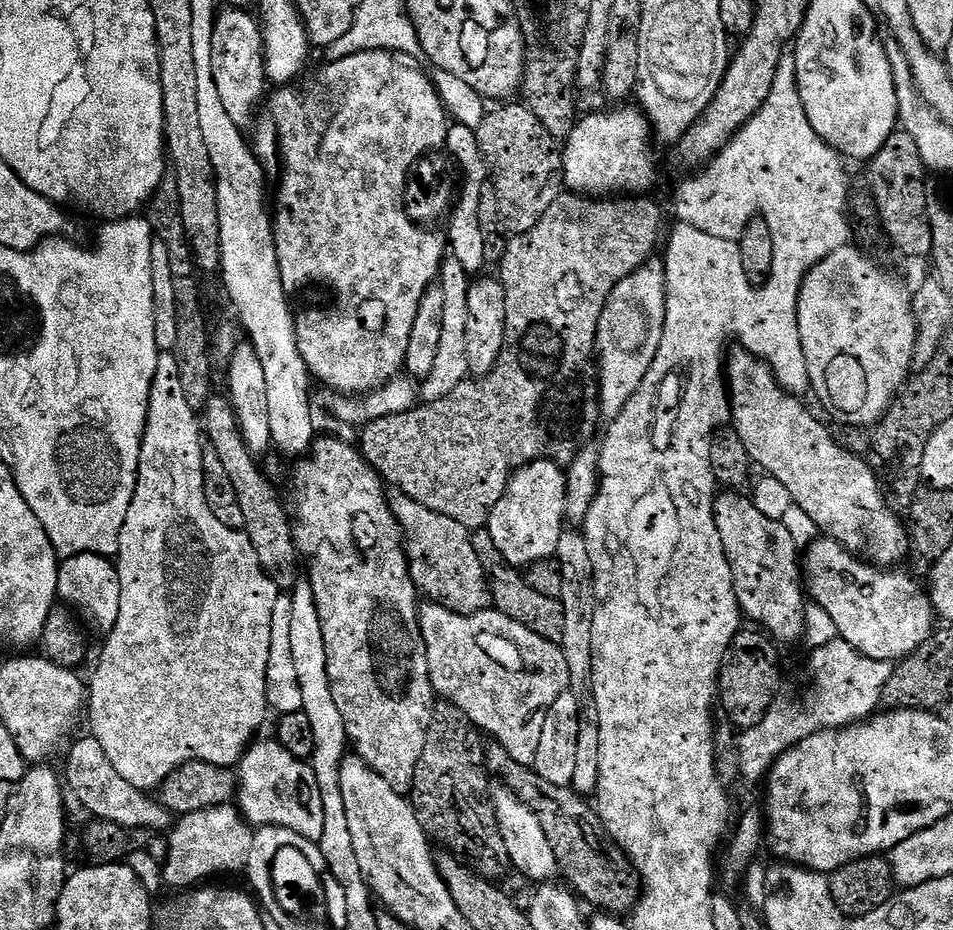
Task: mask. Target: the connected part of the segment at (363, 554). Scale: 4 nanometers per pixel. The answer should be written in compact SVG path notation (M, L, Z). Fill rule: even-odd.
M321 435L313 443L310 449L310 457L299 461L300 469L292 476L292 492L296 495L296 512L294 508L294 539L296 551L301 557L308 559L308 572L306 579L310 582L314 590L314 602L318 606L318 618L322 622L322 638L326 638L326 666L328 667L328 677L330 678L330 690L334 694L334 703L338 705L338 710L342 714L342 722L346 722L346 730L351 747L355 755L370 766L394 790L401 794L408 794L412 791L412 779L414 770L418 766L418 758L422 758L422 749L426 747L426 734L430 726L432 717L432 705L434 703L434 693L430 682L430 670L426 662L426 646L422 638L420 629L420 606L418 593L412 575L408 569L408 555L404 552L404 537L400 531L400 524L396 521L396 516L388 505L388 493L386 485L381 480L380 475L368 465L364 458L364 453L359 447L347 444L344 440L335 440L332 436Z

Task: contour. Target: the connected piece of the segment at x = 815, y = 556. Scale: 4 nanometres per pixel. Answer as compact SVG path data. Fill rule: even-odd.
M817 538L802 556L802 583L811 603L822 606L834 621L839 639L846 641L866 658L899 662L923 646L934 631L934 609L929 593L920 589L912 576L900 570L878 568L847 552L837 540Z

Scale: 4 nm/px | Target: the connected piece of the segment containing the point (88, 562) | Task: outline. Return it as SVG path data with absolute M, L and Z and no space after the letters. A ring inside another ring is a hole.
M83 552L61 559L56 594L59 603L71 608L89 633L97 632L100 638L104 638L114 630L118 610L122 610L122 582L115 563L109 557Z

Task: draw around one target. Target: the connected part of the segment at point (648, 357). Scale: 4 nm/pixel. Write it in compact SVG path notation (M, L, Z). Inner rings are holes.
M653 258L634 270L610 294L602 310L602 318L598 318L598 334L596 335L596 359L598 361L598 379L600 381L600 415L605 421L611 422L626 406L642 384L658 346L662 344L664 326L666 324L666 274L665 265L659 259Z

